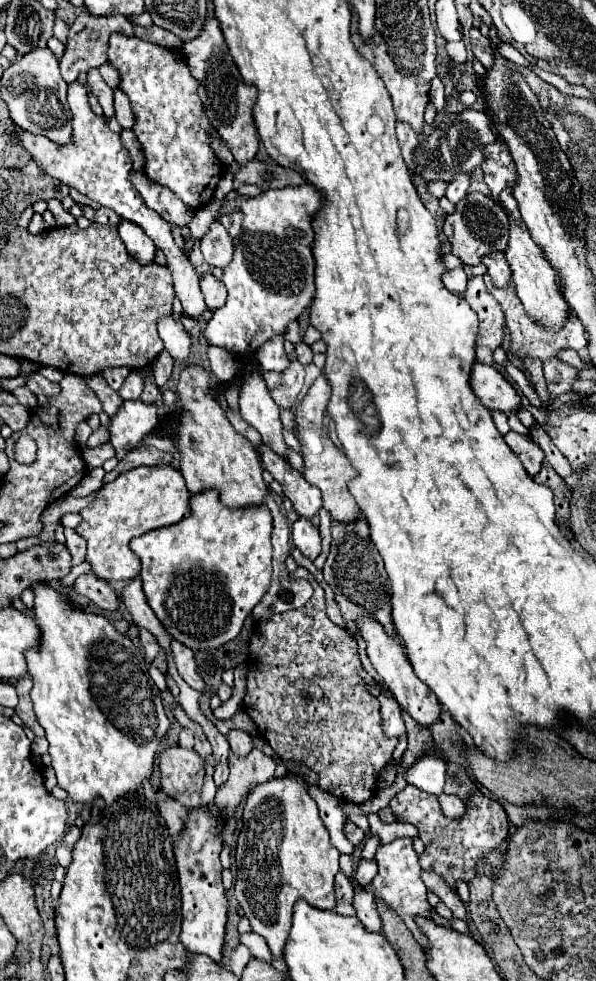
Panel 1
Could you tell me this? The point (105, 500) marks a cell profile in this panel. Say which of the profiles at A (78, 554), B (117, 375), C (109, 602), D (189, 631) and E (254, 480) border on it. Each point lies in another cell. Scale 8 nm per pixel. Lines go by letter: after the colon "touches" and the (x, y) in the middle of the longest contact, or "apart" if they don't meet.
A: touches (85, 541)
B: apart
C: touches (100, 577)
D: touches (154, 529)
E: touches (183, 478)

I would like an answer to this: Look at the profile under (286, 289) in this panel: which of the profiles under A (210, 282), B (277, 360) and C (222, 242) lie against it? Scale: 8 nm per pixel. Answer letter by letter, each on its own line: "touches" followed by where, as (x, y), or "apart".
A: touches (226, 296)
B: touches (265, 342)
C: touches (233, 255)

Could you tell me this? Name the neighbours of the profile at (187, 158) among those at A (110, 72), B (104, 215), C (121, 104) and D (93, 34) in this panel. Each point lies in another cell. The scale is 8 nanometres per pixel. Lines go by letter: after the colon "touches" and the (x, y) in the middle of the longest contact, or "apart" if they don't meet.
A: touches (117, 71)
B: apart
C: touches (129, 105)
D: touches (109, 38)

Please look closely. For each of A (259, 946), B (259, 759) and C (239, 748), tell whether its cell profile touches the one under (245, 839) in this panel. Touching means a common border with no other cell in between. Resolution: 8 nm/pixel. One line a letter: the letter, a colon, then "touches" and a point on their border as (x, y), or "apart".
A: touches (265, 941)
B: touches (258, 785)
C: apart

